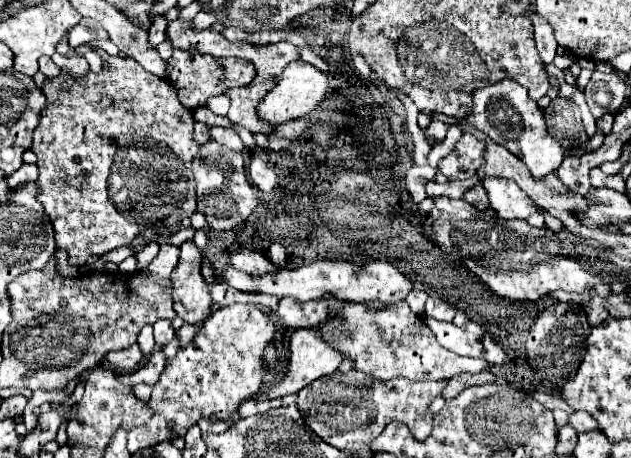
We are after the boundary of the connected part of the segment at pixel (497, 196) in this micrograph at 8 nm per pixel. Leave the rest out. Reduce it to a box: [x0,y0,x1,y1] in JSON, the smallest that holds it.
[482,177,538,219]

